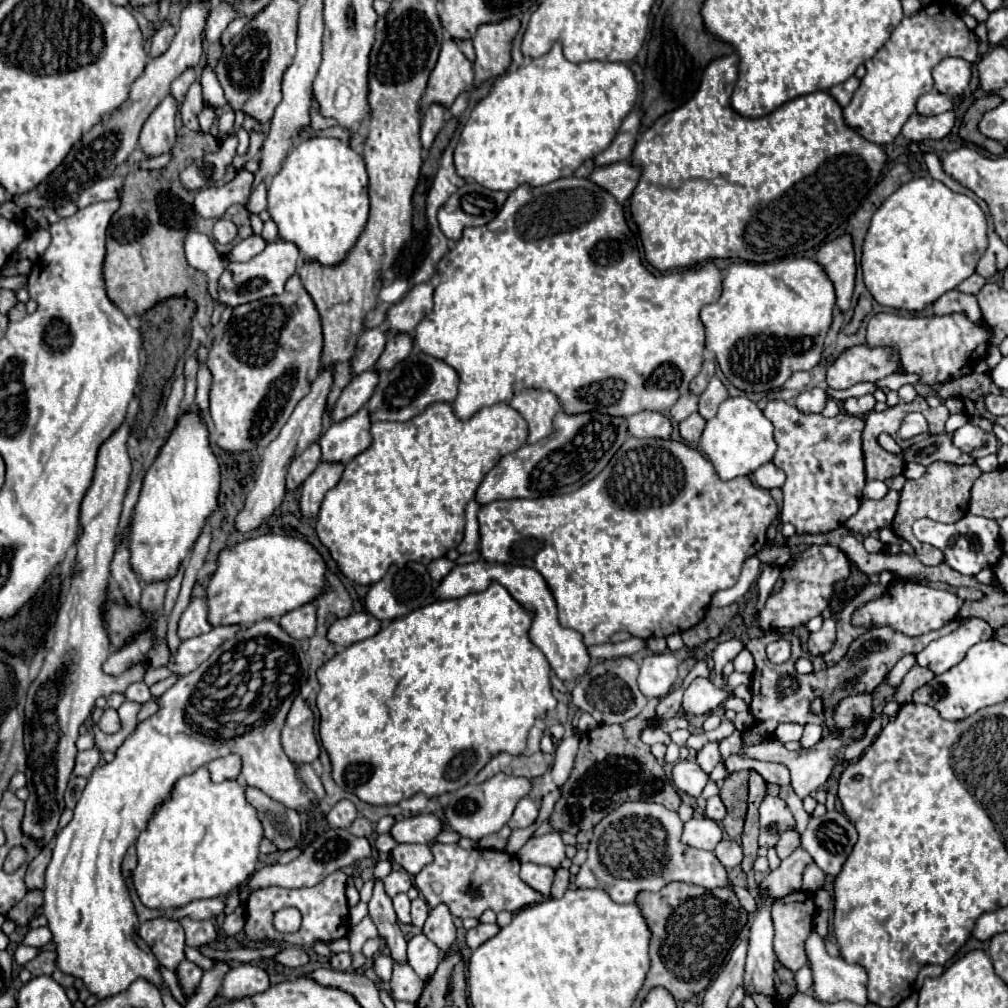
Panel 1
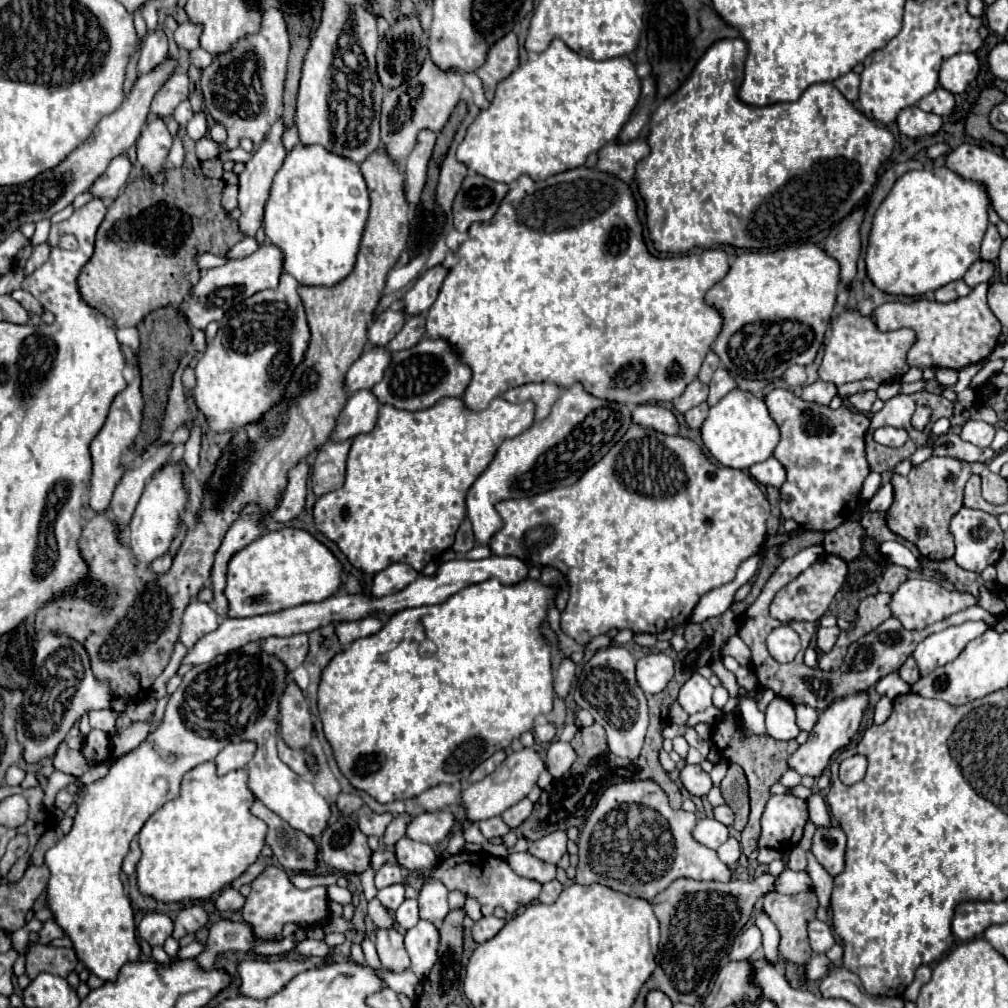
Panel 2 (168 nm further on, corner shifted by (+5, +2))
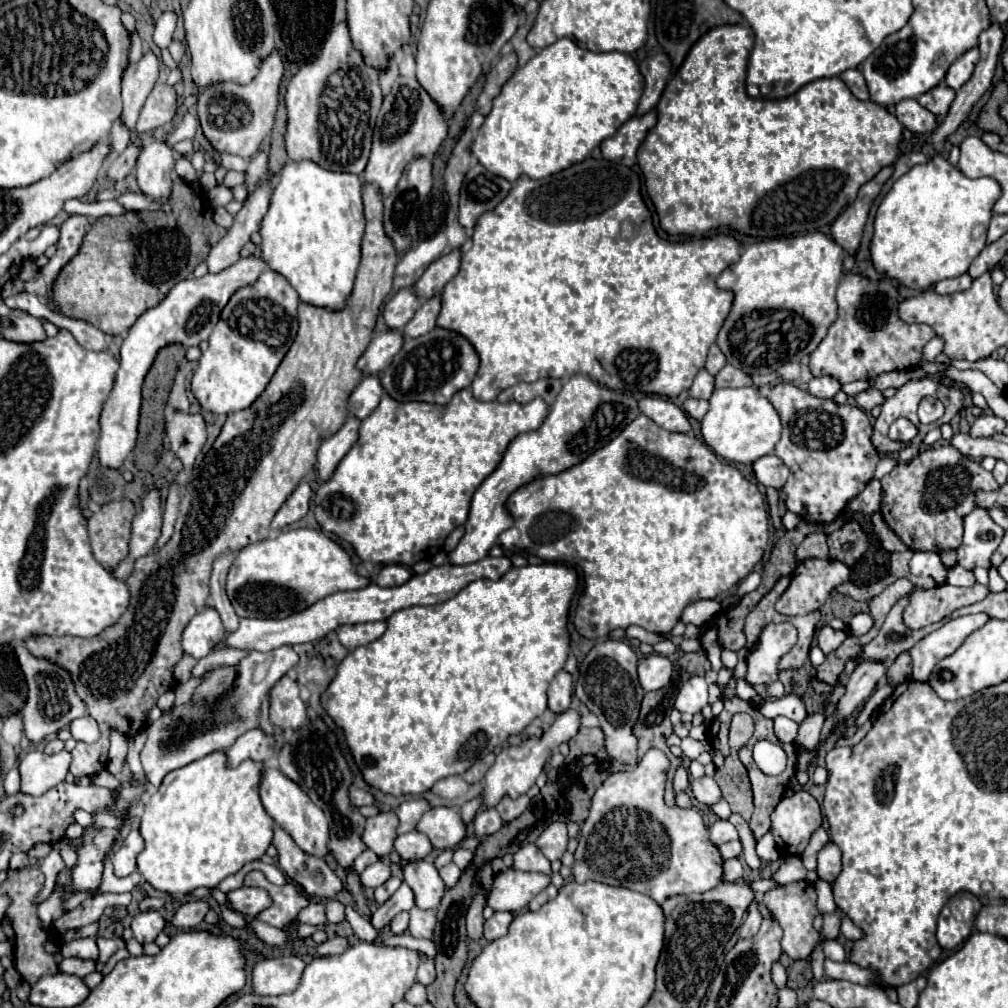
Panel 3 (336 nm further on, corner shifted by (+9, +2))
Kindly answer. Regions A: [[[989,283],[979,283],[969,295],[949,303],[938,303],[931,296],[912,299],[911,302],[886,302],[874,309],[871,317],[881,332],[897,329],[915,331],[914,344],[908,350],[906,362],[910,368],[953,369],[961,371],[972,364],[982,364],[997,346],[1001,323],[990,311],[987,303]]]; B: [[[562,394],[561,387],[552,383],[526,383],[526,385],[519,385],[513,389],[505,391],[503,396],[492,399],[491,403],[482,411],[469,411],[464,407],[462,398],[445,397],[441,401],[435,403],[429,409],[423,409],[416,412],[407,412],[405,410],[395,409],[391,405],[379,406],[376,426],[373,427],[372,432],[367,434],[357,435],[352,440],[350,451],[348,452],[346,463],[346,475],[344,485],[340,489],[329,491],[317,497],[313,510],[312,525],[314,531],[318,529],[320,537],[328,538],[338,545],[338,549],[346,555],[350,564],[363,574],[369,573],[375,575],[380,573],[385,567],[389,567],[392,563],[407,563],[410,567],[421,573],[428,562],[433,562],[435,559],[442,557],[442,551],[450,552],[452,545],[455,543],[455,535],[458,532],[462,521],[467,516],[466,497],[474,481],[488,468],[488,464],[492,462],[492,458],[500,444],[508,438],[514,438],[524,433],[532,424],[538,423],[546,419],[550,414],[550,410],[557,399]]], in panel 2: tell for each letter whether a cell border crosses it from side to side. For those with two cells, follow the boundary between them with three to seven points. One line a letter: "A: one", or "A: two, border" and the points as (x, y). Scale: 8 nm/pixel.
A: one
B: two, border (502, 398), (509, 401), (530, 401), (534, 406), (534, 423)

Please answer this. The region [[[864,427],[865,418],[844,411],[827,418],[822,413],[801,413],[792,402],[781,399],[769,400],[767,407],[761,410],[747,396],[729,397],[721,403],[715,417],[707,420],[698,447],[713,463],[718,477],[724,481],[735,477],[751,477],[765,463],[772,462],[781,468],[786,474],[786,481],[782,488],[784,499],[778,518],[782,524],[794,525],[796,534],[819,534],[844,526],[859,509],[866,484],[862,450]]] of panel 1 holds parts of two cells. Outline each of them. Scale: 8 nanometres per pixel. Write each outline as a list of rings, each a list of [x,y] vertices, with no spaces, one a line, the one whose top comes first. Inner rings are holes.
[[[739,396],[725,399],[715,417],[707,420],[698,447],[713,463],[718,477],[728,481],[735,477],[751,477],[761,465],[772,462],[777,444],[773,425],[763,410],[747,396]]]
[[[772,399],[767,403],[767,407],[763,409],[765,417],[771,421],[774,428],[774,441],[777,444],[775,456],[773,456],[772,463],[779,467],[786,474],[786,481],[783,484],[782,493],[784,495],[783,506],[779,512],[778,518],[782,524],[791,523],[796,527],[796,534],[819,534],[833,531],[845,525],[845,522],[851,516],[857,513],[860,503],[862,501],[862,491],[866,484],[866,473],[864,464],[864,454],[862,450],[862,431],[865,427],[865,418],[856,417],[856,415],[849,415],[847,412],[839,412],[835,417],[827,418],[822,413],[801,413],[792,402],[787,402],[781,399]]]

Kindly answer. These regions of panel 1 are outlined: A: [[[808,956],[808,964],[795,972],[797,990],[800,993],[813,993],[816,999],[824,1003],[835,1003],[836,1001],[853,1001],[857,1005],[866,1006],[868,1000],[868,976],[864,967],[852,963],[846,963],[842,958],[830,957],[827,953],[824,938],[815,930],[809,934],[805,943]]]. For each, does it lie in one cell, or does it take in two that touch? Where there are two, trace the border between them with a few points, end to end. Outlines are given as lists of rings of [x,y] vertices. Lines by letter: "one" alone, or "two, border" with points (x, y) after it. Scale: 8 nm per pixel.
A: two, border (809, 964), (812, 973), (811, 989), (813, 992)

